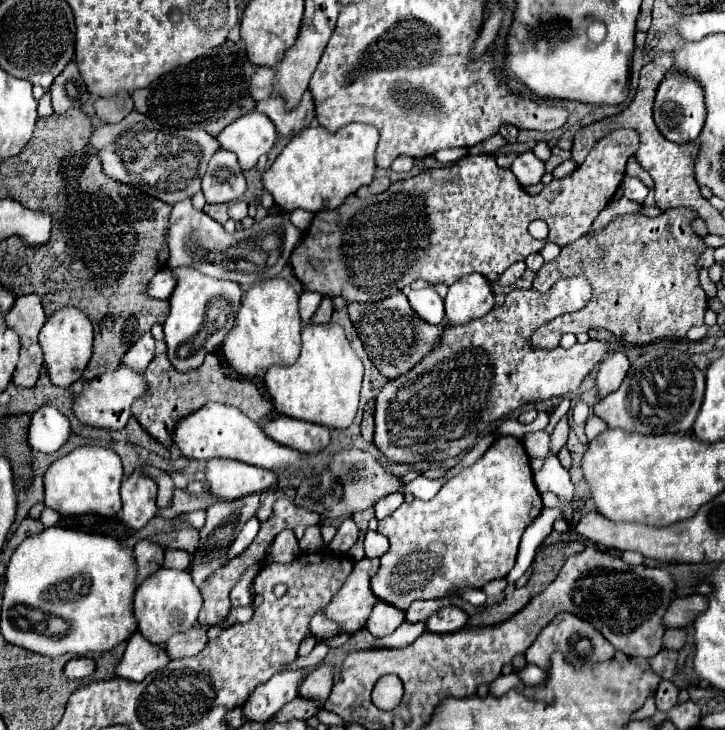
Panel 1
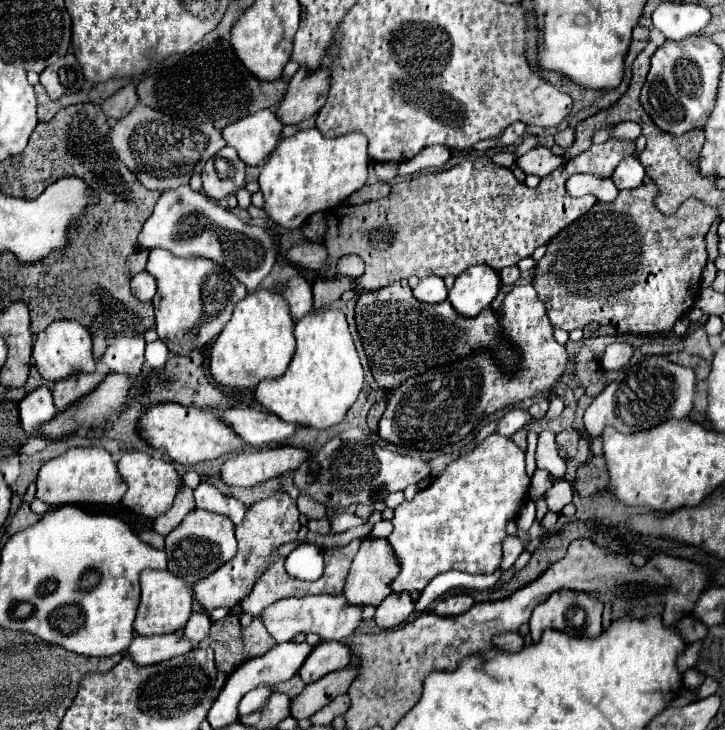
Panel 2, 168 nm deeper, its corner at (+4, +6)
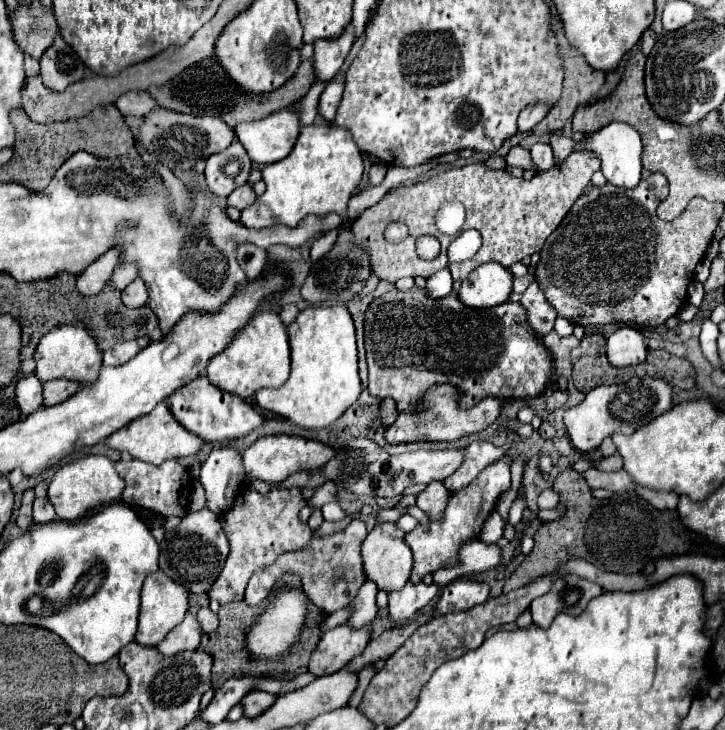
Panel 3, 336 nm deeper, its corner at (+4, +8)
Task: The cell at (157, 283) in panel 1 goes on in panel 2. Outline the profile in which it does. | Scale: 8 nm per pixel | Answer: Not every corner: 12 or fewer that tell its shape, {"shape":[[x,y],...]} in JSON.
{"shape":[[146,270],[130,282],[138,300],[152,300],[156,294],[156,278]]}

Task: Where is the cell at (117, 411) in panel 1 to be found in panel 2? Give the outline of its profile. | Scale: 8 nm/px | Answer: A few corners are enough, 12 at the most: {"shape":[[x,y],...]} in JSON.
{"shape":[[76,374],[56,382],[56,408],[68,410],[90,394],[106,374]]}

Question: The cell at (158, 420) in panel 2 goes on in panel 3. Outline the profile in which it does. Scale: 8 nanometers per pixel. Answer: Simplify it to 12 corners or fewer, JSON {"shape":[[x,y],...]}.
{"shape":[[160,402],[104,444],[148,464],[194,456],[202,440]]}

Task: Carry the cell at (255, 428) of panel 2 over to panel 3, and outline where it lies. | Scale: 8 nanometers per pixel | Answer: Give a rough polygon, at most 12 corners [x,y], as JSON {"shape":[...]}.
{"shape":[[206,376],[166,398],[204,442],[240,438],[264,422]]}

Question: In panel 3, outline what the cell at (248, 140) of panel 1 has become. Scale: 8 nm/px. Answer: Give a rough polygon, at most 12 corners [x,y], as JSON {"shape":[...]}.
{"shape":[[290,108],[238,124],[256,164],[286,158],[300,134]]}

